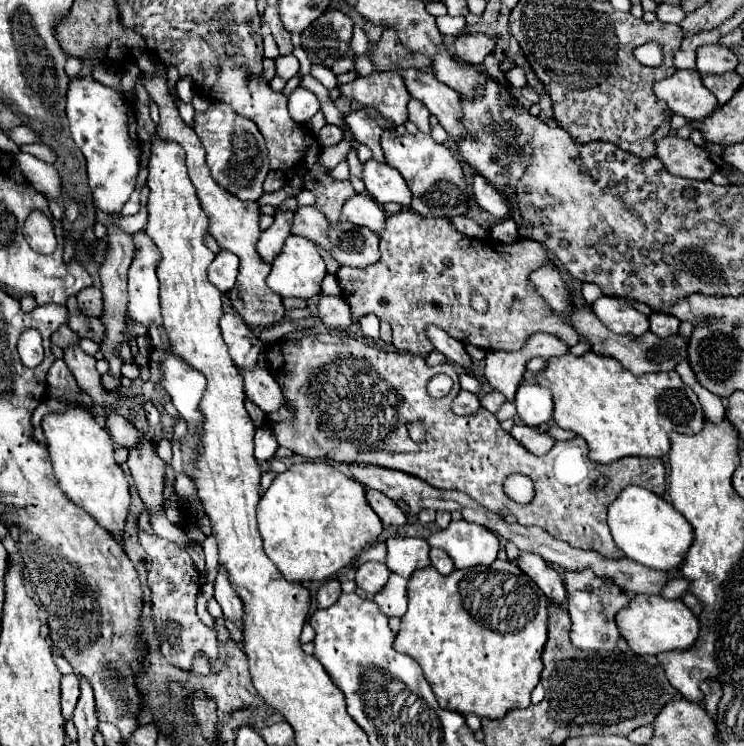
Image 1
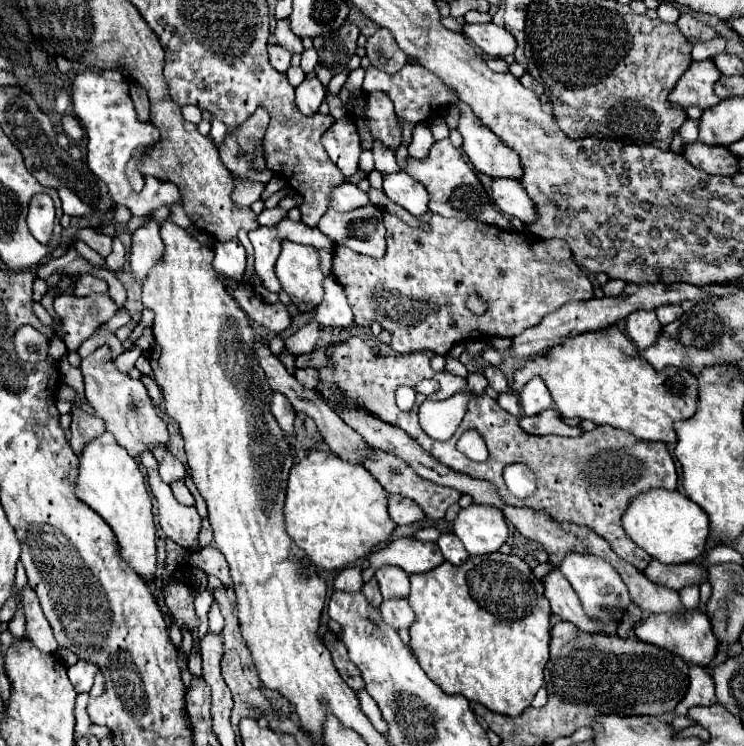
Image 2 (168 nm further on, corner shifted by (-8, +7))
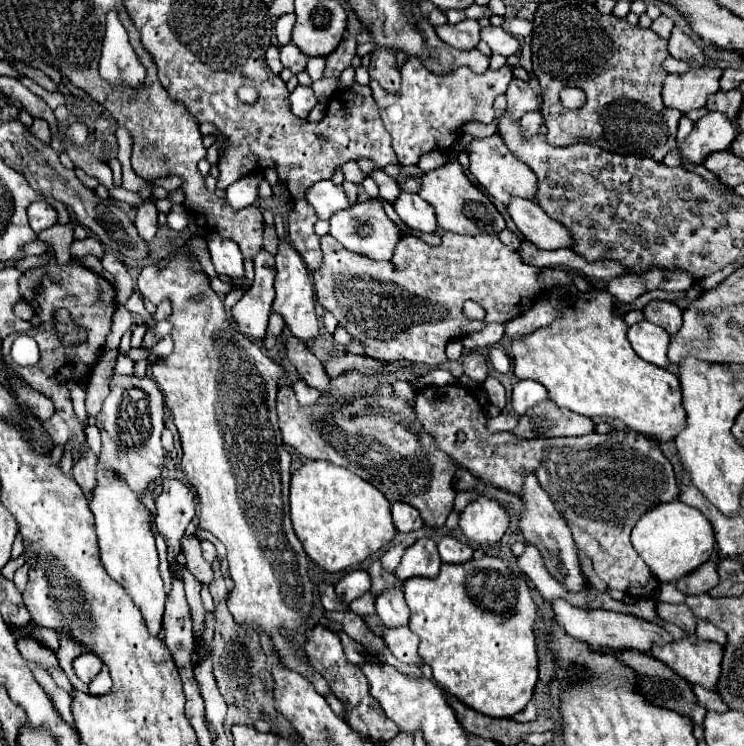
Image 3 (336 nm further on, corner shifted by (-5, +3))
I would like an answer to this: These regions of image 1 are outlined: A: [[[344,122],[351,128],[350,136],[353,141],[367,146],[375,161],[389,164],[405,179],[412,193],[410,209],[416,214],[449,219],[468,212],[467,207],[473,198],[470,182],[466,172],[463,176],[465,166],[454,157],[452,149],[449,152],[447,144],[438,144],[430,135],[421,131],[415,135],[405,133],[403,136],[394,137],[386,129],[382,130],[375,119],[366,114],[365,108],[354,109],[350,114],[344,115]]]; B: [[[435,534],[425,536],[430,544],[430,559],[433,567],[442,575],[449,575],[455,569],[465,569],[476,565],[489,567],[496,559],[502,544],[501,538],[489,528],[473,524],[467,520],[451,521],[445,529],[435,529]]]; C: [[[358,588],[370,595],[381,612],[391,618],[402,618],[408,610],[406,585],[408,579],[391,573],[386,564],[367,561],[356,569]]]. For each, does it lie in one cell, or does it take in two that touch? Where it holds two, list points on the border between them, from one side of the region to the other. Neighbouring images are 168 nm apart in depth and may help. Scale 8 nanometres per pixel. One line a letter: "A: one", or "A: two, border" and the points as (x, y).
A: two, border (384, 130), (381, 133), (380, 145), (386, 162)
B: two, border (430, 547), (440, 547), (449, 556), (456, 568)
C: two, border (392, 573), (384, 585), (371, 597)

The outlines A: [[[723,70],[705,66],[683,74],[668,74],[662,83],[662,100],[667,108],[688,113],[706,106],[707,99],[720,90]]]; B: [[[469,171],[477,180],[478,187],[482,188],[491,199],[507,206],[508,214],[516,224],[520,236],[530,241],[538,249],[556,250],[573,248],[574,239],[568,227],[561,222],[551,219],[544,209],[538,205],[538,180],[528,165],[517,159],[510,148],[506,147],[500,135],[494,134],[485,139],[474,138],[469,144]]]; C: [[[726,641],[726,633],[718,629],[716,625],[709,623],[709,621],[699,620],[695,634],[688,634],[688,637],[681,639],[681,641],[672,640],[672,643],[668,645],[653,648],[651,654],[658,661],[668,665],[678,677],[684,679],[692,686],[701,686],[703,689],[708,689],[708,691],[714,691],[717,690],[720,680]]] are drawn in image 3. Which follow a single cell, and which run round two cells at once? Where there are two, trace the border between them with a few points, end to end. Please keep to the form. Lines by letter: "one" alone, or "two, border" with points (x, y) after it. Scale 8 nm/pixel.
A: one
B: two, border (536, 202), (515, 197), (507, 206)
C: two, border (695, 634), (697, 638), (718, 642), (723, 646)

